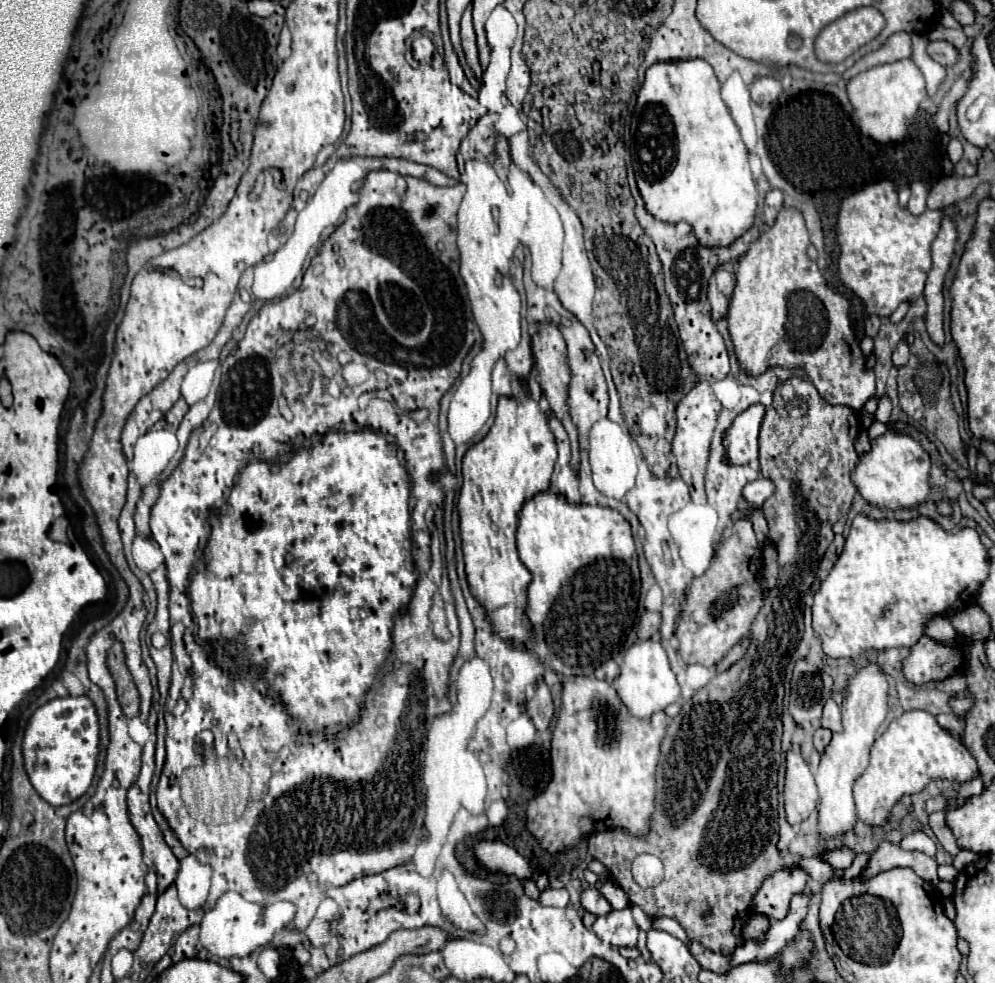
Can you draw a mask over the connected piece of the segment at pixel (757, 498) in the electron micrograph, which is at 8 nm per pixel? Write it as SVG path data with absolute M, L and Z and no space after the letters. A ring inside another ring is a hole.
M758 478L758 480L750 482L748 486L744 486L742 496L752 504L752 508L760 508L762 502L774 494L774 490L776 490L776 486L770 478Z

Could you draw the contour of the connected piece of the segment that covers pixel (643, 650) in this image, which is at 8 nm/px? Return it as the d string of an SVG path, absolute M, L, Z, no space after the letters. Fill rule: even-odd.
M650 638L650 640L638 640L626 654L620 664L620 678L612 682L616 688L622 704L628 708L632 716L638 718L648 718L654 712L664 710L672 702L680 700L680 686L676 682L676 674L670 668L666 650L662 648L660 640Z

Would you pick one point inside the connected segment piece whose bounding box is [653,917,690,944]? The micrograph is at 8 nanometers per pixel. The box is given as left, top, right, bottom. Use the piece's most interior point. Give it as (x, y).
(669, 925)

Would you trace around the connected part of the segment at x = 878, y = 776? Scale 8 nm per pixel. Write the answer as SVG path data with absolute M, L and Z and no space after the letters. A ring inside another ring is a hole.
M910 710L904 712L902 716L894 718L890 722L890 726L886 728L886 732L876 738L872 752L870 752L870 764L868 770L856 780L854 786L854 800L856 800L856 808L858 808L858 818L868 824L868 826L884 826L890 820L890 810L892 806L908 794L918 794L922 792L928 782L932 780L958 780L958 782L966 782L978 776L978 764L974 760L974 756L968 752L968 748L962 744L962 740L954 734L950 734L948 730L944 730L938 722L936 716L926 712L926 710Z

